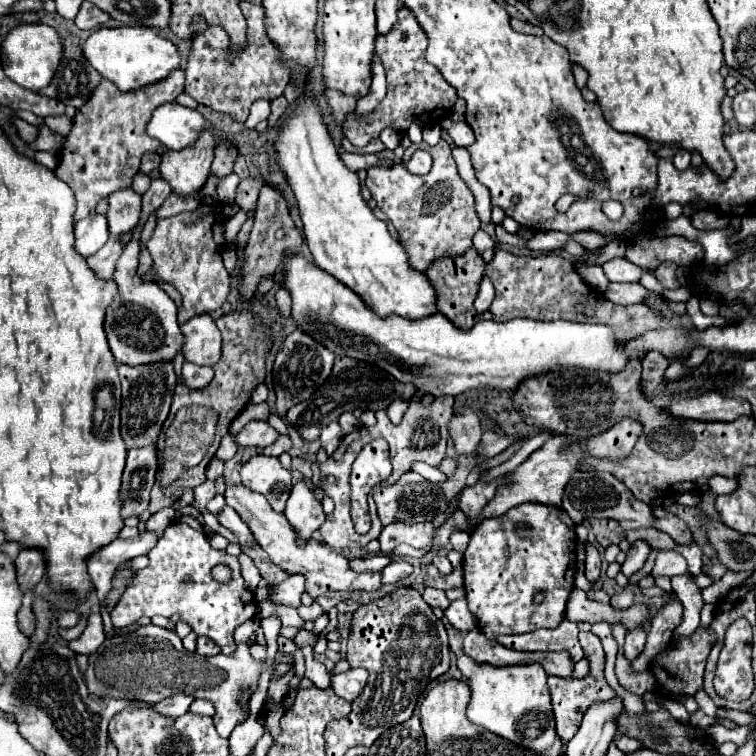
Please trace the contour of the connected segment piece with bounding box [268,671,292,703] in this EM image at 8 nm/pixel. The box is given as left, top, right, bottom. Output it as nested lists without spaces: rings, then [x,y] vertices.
[[[290,671],[288,675],[284,675],[282,679],[276,679],[276,677],[272,675],[268,697],[272,697],[274,701],[278,701],[278,703],[280,703],[280,701],[286,697],[286,691],[288,691],[288,687],[286,687],[286,683],[288,683],[288,677],[292,677],[292,671]]]

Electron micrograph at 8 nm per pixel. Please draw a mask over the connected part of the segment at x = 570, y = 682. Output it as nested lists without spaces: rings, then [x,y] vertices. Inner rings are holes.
[[[580,631],[580,639],[586,639],[586,655],[590,663],[590,675],[584,679],[562,679],[562,677],[548,677],[548,687],[552,693],[552,707],[554,707],[554,717],[556,717],[556,733],[562,741],[570,741],[576,735],[576,729],[582,723],[584,711],[592,703],[600,701],[612,701],[618,695],[612,691],[612,687],[604,679],[604,649],[600,639],[592,631]]]

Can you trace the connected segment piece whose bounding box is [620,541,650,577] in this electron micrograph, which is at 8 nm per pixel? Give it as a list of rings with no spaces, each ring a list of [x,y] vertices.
[[[634,541],[634,543],[632,543],[632,549],[628,551],[626,561],[622,563],[622,569],[620,569],[620,571],[622,571],[626,577],[632,577],[634,573],[638,573],[638,571],[642,569],[642,565],[646,563],[648,553],[650,553],[650,547],[648,547],[646,541]]]

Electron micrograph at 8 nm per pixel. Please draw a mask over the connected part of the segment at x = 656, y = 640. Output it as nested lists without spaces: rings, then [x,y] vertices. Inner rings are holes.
[[[672,597],[668,603],[664,603],[664,607],[656,613],[656,617],[652,619],[652,627],[648,631],[648,639],[646,639],[646,649],[644,653],[632,661],[632,669],[634,671],[644,671],[648,669],[648,665],[652,663],[652,657],[664,647],[664,643],[670,641],[672,631],[680,625],[682,621],[682,603],[678,597]]]

